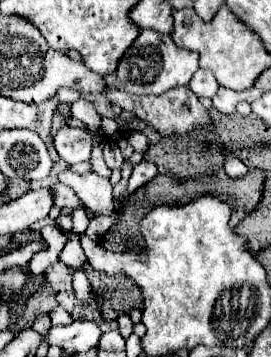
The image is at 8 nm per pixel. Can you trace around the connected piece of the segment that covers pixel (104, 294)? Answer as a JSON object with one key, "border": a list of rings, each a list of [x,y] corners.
{"border":[[[84,262],[82,272],[86,274],[86,278],[94,286],[94,290],[100,294],[100,300],[102,300],[100,316],[104,322],[112,322],[120,314],[128,314],[132,308],[142,310],[140,288],[124,272],[110,276],[110,274],[92,270],[92,266],[88,262]]]}

